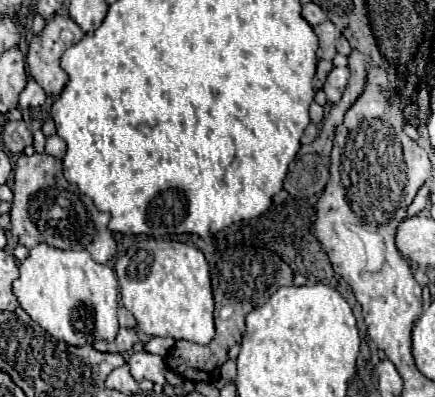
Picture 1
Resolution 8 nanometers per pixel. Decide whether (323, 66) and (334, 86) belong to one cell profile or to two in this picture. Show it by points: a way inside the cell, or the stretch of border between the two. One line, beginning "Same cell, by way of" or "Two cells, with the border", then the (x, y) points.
Two cells, with the border (323, 89), (327, 76), (330, 74), (330, 71), (332, 71), (332, 69), (334, 69), (335, 67)

